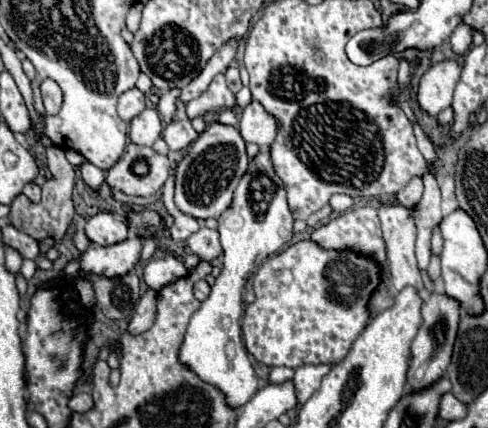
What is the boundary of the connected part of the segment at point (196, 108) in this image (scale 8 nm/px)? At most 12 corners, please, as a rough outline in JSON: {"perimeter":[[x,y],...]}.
{"perimeter":[[218,74],[206,92],[186,104],[192,120],[234,108],[236,96]]}

